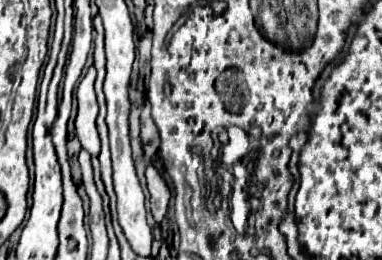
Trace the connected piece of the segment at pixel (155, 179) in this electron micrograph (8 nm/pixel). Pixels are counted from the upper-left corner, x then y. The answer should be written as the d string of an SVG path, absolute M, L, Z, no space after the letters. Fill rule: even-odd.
M153 164L147 166L145 170L145 176L147 176L147 188L149 188L149 194L151 194L151 212L153 212L153 218L157 222L161 222L167 214L167 204L169 204L169 188L163 180L163 176L157 172L157 168Z

